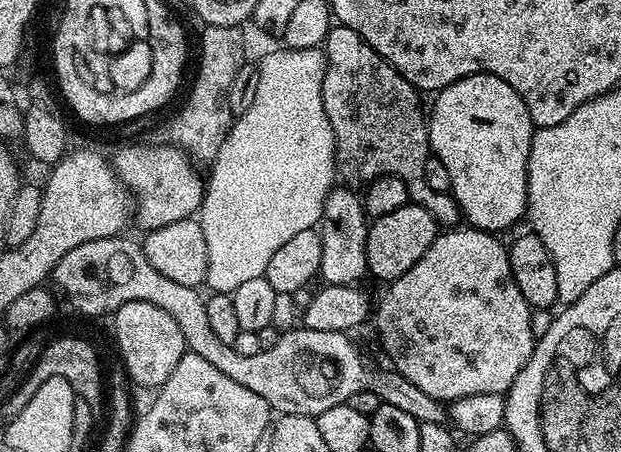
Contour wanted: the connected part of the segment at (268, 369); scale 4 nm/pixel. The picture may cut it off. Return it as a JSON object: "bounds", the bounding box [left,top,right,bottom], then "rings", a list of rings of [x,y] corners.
{"bounds":[51,235,447,424],"rings":[[[129,235],[95,239],[75,247],[75,251],[67,251],[67,255],[63,255],[53,268],[51,281],[62,298],[65,296],[79,312],[92,319],[116,314],[123,303],[155,303],[159,311],[167,311],[167,315],[179,323],[188,352],[207,359],[211,367],[216,367],[223,371],[223,375],[235,379],[235,383],[267,399],[274,414],[303,415],[315,419],[323,415],[323,411],[331,411],[331,407],[348,403],[351,395],[356,395],[358,391],[375,391],[382,403],[407,411],[411,419],[421,423],[446,424],[447,409],[442,402],[431,399],[431,395],[415,387],[411,379],[403,379],[403,375],[392,368],[380,369],[372,365],[357,350],[349,333],[286,328],[279,343],[272,348],[260,350],[259,355],[239,355],[233,346],[221,342],[208,325],[205,297],[197,289],[183,287],[183,283],[174,283],[172,279],[159,275],[159,271],[147,263],[147,255],[140,244],[136,240],[133,242]]]}

